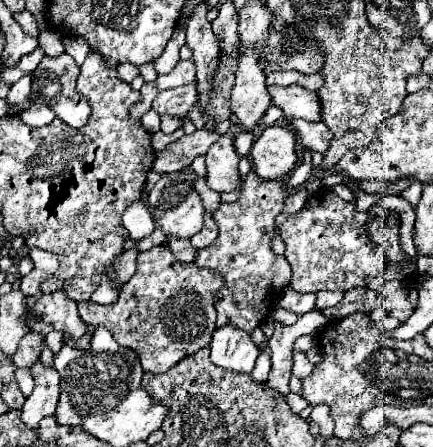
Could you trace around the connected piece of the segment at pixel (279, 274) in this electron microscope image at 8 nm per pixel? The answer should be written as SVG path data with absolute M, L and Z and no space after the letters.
M250 172L242 184L240 198L230 204L220 202L214 212L212 218L218 224L218 238L208 248L198 250L194 262L200 268L218 272L224 280L224 286L216 292L218 328L234 326L252 332L270 314L278 294L290 284L290 264L272 250L276 216L284 210L288 196L290 188L284 182L260 180Z

